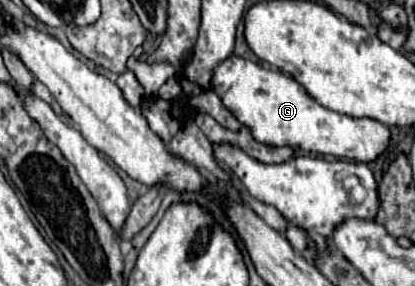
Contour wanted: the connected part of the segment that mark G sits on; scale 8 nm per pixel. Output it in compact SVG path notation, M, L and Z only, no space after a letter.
M235 54L213 70L211 90L219 94L225 108L251 130L253 138L267 146L291 146L313 154L331 154L357 162L373 162L389 144L389 130L381 122L337 114L317 104L287 74Z

